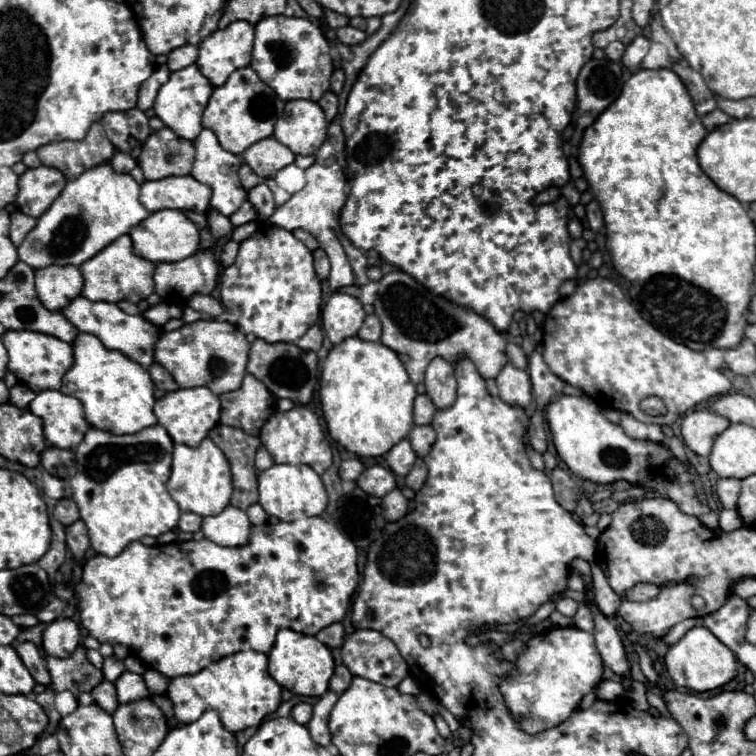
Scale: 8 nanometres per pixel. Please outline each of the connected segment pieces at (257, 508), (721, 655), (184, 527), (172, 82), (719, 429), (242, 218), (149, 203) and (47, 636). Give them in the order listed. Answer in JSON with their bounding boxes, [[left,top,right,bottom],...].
[[247,503,267,525],[665,627,737,693],[179,513,201,533],[153,65,213,141],[681,409,729,455],[229,201,257,227],[141,175,211,213],[43,619,81,657]]

